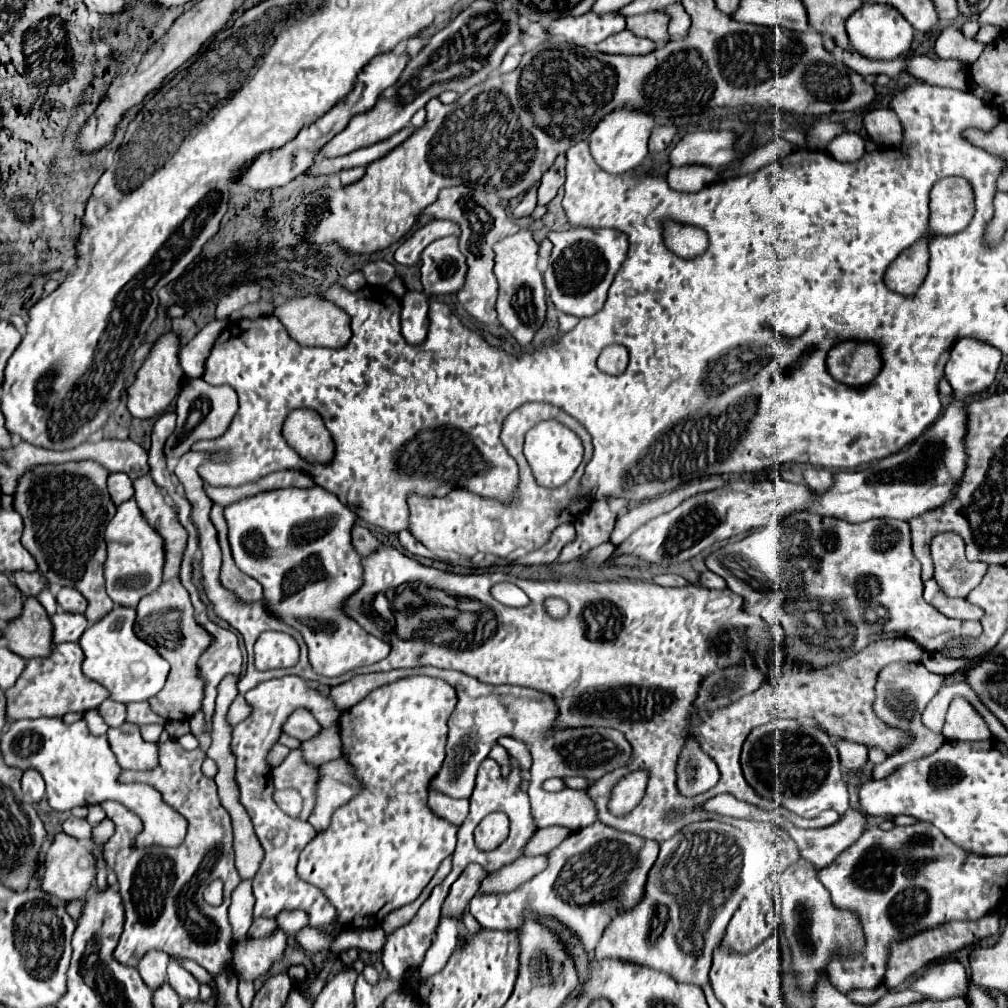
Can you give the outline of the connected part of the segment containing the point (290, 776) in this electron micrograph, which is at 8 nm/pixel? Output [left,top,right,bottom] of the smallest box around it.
[273,749,319,821]

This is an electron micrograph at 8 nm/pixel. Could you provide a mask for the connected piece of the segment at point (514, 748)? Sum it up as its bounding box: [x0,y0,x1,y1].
[499,737,531,771]

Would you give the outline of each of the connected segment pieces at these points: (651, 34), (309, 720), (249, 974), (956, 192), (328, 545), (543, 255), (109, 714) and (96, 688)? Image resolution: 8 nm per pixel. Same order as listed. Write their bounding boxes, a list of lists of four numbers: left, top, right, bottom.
[[627,11,669,43],[283,709,321,741],[233,929,285,981],[931,177,973,235],[225,487,391,677],[538,239,551,273],[99,699,125,727],[5,643,109,719]]

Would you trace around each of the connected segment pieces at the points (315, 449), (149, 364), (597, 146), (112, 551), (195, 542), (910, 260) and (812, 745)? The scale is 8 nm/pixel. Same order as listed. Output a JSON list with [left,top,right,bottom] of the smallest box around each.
[[283,409,333,463],[127,333,183,419],[589,105,655,175],[105,499,165,607],[179,533,243,729],[883,241,929,297],[741,721,849,817]]

